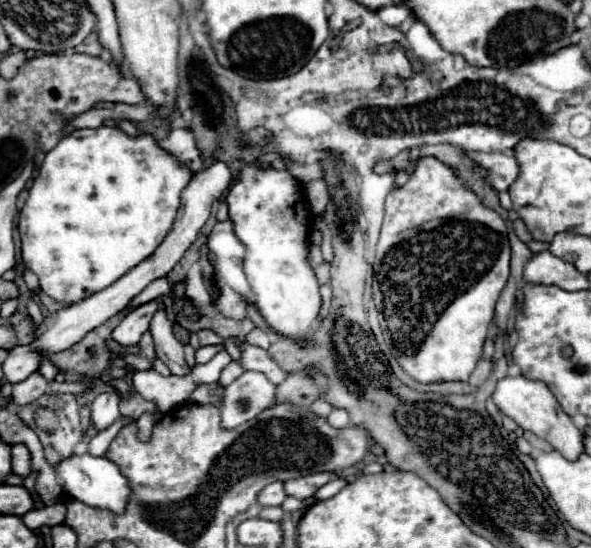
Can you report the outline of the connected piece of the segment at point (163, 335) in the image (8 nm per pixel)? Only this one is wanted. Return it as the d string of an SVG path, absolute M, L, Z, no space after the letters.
M158 309L150 321L156 355L170 367L174 375L188 375L190 367L184 361L184 349L174 335L174 321L168 319L166 309Z

